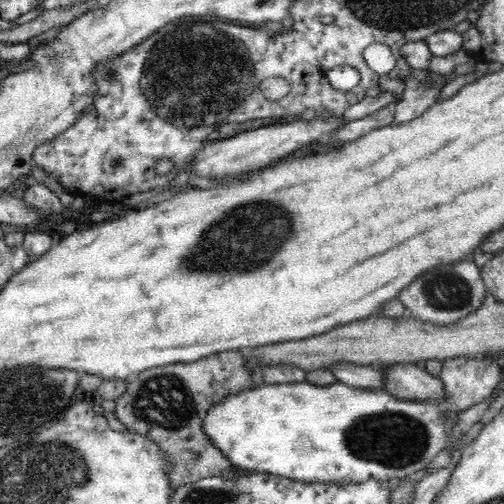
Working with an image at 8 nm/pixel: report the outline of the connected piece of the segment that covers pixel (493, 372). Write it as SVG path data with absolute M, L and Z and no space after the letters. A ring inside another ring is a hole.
M488 359L442 362L439 377L446 391L446 405L463 411L486 401L496 392L502 369L502 364Z

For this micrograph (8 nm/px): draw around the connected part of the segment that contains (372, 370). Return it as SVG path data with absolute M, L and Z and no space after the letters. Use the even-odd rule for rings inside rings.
M335 362L328 369L341 383L358 388L383 389L383 372L374 365Z

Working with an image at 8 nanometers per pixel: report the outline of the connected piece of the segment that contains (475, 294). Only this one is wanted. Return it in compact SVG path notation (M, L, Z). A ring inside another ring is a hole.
M466 259L456 264L442 264L422 272L404 292L398 294L398 300L405 306L408 314L422 321L434 324L450 324L474 312L485 299L487 287L481 277L481 271L474 262Z

